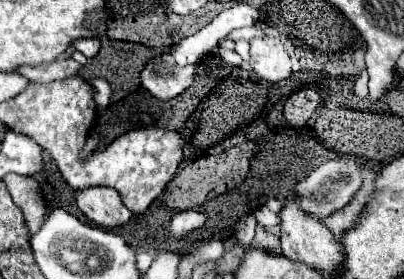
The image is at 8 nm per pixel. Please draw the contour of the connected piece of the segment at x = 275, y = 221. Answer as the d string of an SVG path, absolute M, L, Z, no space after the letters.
M260 207L254 215L256 215L258 223L260 223L260 225L264 225L264 227L274 227L274 225L280 225L280 213L272 213L270 209Z

